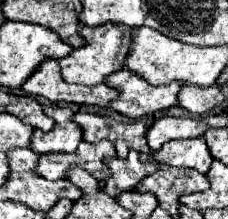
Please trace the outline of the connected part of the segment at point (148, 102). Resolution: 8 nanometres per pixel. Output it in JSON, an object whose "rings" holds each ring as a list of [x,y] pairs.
{"rings":[[[120,69],[108,75],[104,83],[118,91],[118,97],[114,99],[114,103],[108,103],[108,109],[130,119],[140,119],[144,115],[178,105],[178,91],[180,91],[178,81],[154,87],[144,79],[140,79],[138,75],[134,75],[132,71]]]}

